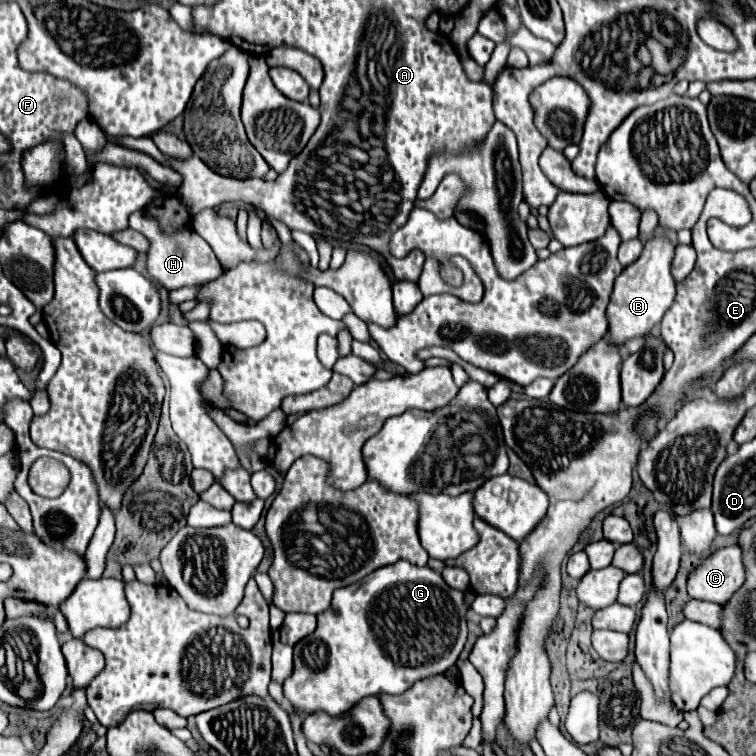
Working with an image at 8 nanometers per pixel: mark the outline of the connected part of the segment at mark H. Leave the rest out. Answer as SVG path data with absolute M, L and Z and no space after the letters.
M144 210L134 212L128 218L128 226L132 230L138 230L140 234L144 234L148 238L150 248L146 252L146 270L166 290L178 290L178 288L184 288L184 286L198 286L198 284L216 280L222 274L222 266L216 260L212 248L208 246L208 242L202 236L196 236L194 230L184 228L182 232L178 232L174 236L168 236L168 234L160 232L156 222L152 218L148 218Z

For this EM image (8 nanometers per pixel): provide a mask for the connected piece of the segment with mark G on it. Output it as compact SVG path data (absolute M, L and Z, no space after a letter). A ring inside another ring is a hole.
M398 560L396 564L388 564L376 572L370 572L368 576L364 576L364 580L356 582L356 584L350 584L350 586L344 586L344 588L336 588L336 592L332 594L332 602L330 602L330 608L324 610L322 614L318 614L318 626L312 634L308 634L306 638L302 638L296 646L294 646L294 674L284 682L284 696L294 704L294 708L298 712L318 712L318 710L324 710L328 712L330 716L338 716L342 712L346 712L348 708L352 708L358 700L362 700L364 696L378 696L382 692L388 692L388 694L400 694L404 690L408 690L416 680L422 680L422 678L428 678L428 676L436 676L436 674L442 674L446 672L448 668L452 668L464 648L464 642L466 642L466 604L464 604L464 592L456 592L454 588L448 588L448 584L444 584L442 576L438 572L434 572L432 568L428 566L414 566L410 564L408 560Z

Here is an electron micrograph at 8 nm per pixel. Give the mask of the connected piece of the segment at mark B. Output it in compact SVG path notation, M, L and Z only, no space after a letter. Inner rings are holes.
M654 234L646 244L638 260L628 264L614 282L614 292L608 304L608 334L604 336L610 344L624 346L630 338L640 338L650 332L672 306L676 294L676 282L670 272L674 258L674 244L664 234Z

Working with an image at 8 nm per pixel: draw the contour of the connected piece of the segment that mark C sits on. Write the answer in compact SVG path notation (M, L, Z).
M738 546L720 548L688 574L688 594L696 600L724 604L744 582L742 552Z

